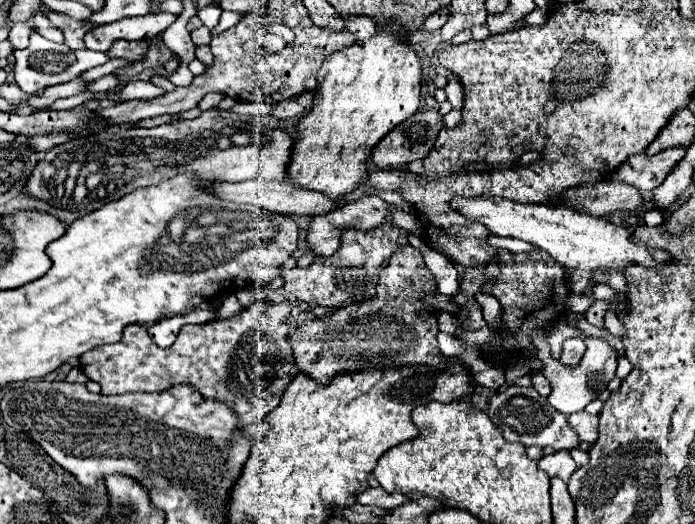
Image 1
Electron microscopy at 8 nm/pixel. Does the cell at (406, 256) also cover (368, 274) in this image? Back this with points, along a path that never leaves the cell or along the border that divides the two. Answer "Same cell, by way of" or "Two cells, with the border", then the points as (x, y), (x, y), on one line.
Two cells, with the border (337, 309), (375, 297), (381, 269), (387, 266), (392, 254), (399, 247), (409, 245)

